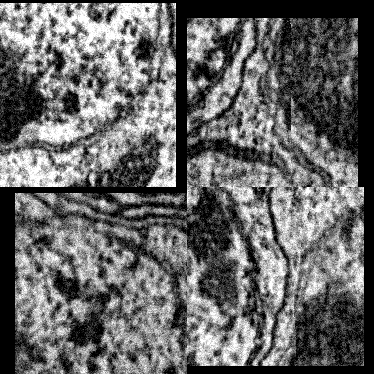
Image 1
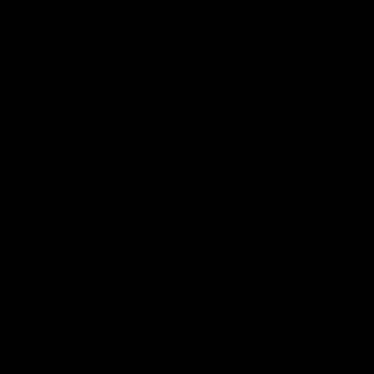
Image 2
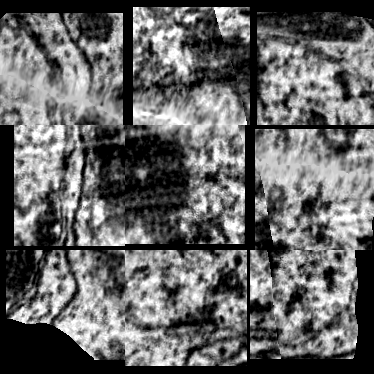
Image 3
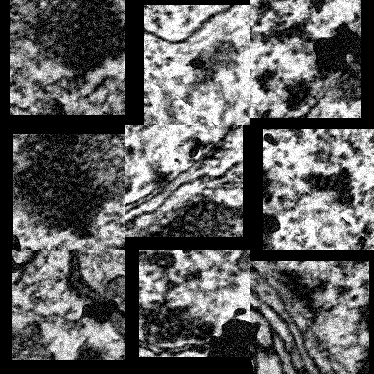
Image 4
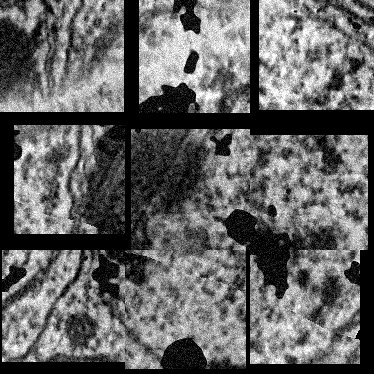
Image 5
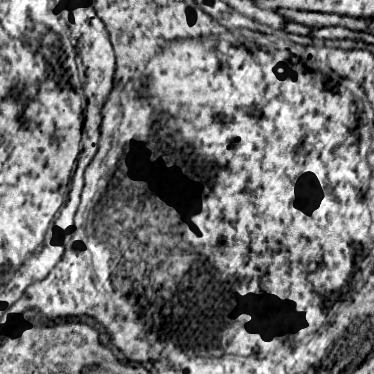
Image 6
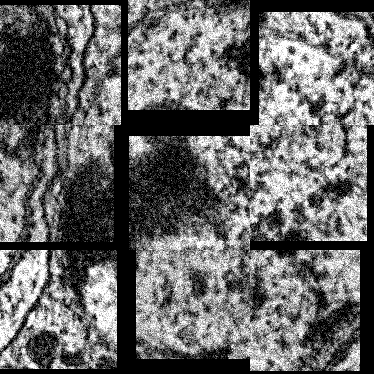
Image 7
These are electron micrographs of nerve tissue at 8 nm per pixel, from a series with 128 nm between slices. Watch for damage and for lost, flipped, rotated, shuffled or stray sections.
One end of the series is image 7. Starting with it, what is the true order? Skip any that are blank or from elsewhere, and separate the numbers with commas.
7, 5, 3, 4, 6, 1

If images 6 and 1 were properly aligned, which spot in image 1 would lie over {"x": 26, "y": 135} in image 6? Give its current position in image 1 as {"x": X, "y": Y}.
{"x": 202, "y": 330}

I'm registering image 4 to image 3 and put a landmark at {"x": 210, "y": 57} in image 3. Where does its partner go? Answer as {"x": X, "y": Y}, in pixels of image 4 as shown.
{"x": 72, "y": 13}

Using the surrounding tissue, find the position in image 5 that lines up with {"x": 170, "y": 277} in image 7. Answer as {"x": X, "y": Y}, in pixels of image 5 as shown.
{"x": 178, "y": 288}

